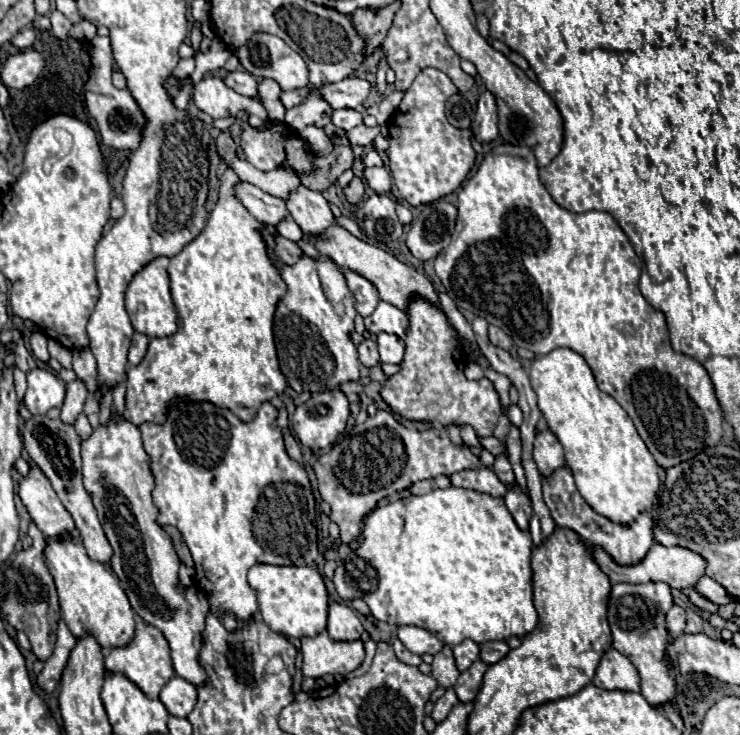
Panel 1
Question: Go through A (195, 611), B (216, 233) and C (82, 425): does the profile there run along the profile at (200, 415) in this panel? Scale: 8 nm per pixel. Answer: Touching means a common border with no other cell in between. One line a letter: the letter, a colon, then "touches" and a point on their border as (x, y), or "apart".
A: touches (152, 477)
B: touches (203, 402)
C: apart

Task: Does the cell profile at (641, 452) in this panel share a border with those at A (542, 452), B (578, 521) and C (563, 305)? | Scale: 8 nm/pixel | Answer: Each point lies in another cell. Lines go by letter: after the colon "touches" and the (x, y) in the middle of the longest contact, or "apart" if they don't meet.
A: touches (559, 443)
B: touches (593, 508)
C: touches (611, 397)

